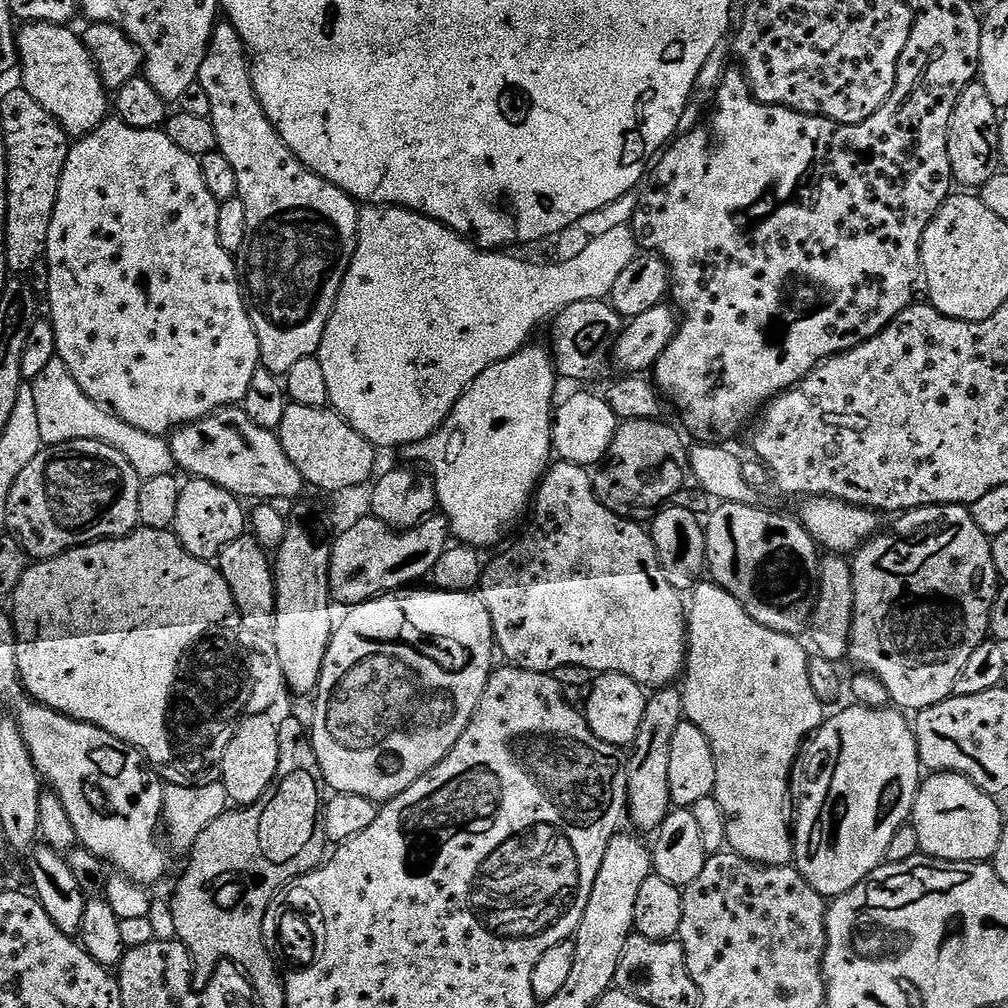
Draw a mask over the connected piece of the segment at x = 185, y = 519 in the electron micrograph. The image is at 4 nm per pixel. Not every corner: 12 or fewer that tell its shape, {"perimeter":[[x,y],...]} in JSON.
{"perimeter":[[189,479],[176,539],[194,556],[245,535],[241,497]]}

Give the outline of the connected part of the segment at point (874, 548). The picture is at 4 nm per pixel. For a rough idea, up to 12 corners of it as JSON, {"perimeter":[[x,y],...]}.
{"perimeter":[[971,507],[905,511],[851,561],[848,656],[893,705],[955,693],[998,577]]}

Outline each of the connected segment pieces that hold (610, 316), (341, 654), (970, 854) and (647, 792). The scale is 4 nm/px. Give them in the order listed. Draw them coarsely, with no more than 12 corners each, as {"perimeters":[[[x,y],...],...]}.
{"perimeters":[[[574,302],[555,317],[559,371],[592,380],[626,325],[611,303]],[[475,591],[336,625],[323,779],[387,802],[462,738],[493,674]],[[931,773],[910,817],[940,860],[991,861],[1006,830],[989,793]],[[679,687],[649,695],[628,762],[628,812],[659,829],[674,805],[668,781]]]}

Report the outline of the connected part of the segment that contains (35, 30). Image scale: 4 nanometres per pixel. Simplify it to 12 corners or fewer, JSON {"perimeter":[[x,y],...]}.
{"perimeter":[[19,29],[23,87],[79,138],[110,92],[81,33]]}

